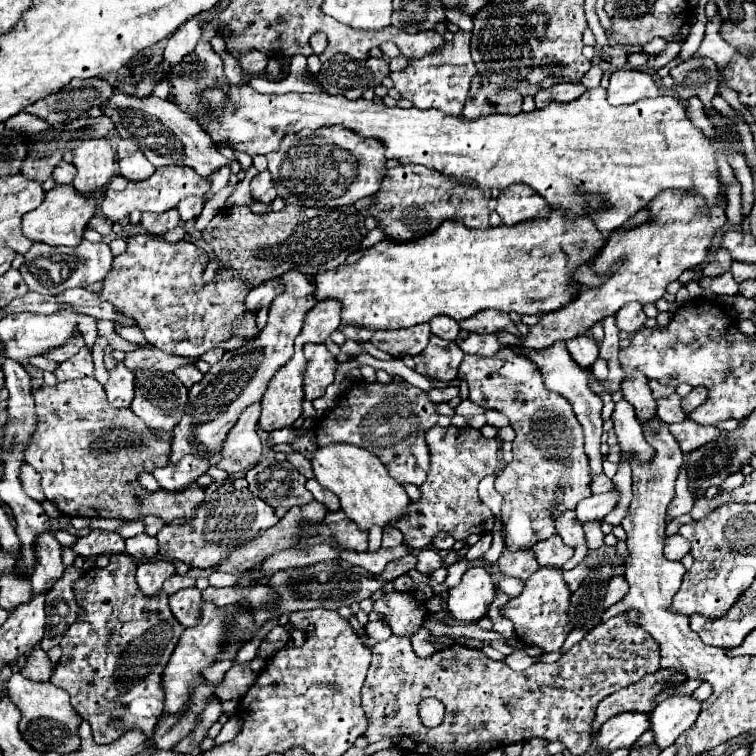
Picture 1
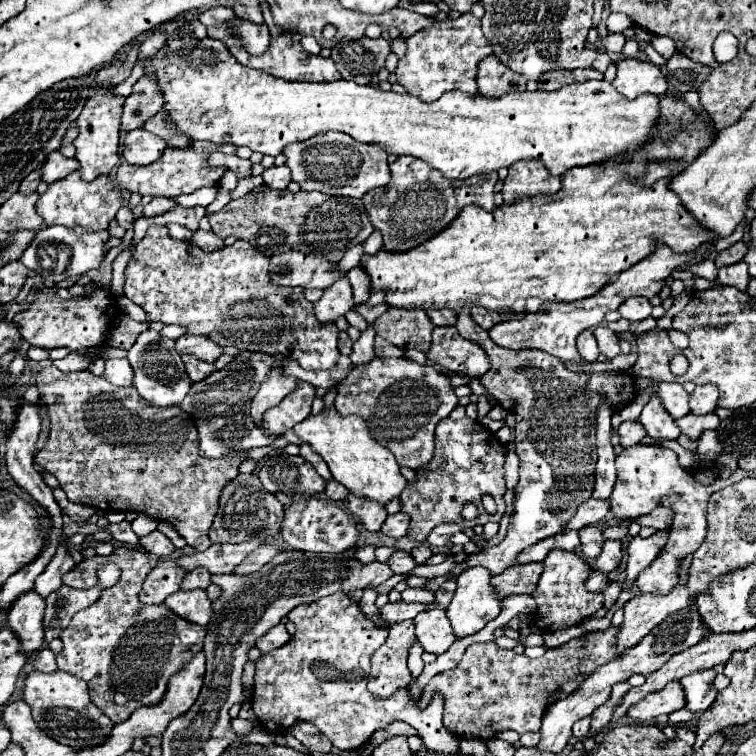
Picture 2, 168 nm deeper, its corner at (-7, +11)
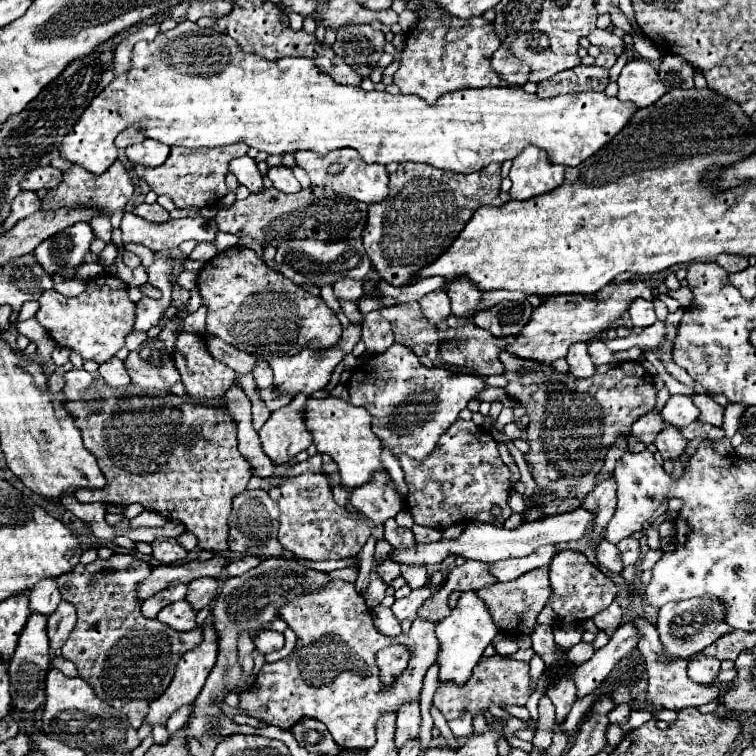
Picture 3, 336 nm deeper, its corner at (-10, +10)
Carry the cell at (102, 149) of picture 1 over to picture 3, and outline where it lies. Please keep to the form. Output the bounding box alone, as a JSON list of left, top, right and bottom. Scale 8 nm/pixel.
[60,21,636,175]

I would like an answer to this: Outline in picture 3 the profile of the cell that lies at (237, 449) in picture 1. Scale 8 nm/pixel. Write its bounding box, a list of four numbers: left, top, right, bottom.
[268,323,362,397]

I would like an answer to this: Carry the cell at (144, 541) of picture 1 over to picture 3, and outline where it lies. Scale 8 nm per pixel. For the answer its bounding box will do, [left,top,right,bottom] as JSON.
[152,539,188,565]

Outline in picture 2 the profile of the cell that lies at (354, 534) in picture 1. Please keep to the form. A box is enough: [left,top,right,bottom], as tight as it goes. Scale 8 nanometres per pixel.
[345,494,387,532]

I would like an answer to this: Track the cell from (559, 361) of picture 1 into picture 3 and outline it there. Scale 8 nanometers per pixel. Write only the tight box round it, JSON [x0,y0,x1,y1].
[582,477,616,549]

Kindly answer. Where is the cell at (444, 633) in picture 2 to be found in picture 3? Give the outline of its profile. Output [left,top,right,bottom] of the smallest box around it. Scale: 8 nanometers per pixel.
[238,579,438,749]

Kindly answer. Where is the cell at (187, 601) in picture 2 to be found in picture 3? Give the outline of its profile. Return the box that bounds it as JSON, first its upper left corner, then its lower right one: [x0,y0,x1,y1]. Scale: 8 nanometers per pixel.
[156,601,196,631]

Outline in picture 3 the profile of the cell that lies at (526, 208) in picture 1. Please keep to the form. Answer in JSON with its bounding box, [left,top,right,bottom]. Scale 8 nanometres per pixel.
[510,147,564,201]

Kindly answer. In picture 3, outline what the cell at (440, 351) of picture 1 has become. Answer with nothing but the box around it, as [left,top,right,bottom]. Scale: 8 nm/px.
[442,321,514,377]

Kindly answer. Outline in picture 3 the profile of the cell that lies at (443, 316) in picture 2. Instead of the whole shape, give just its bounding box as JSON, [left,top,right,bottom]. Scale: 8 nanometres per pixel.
[418,291,450,325]

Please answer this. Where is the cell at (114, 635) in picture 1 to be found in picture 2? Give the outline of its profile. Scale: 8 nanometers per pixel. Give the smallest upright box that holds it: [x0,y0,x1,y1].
[57,546,205,724]

